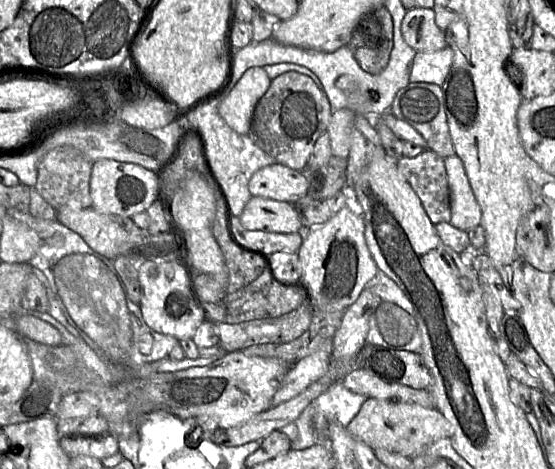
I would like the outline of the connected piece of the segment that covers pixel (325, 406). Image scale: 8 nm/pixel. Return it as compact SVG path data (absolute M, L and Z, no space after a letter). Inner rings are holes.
M343 381L335 382L314 400L295 421L298 437L291 441L291 449L307 449L319 442L318 431L330 422L338 422L346 427L368 399L366 395L350 391Z

